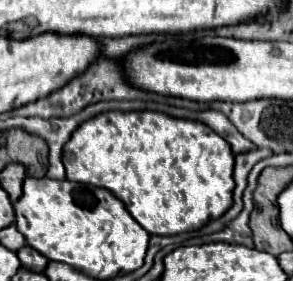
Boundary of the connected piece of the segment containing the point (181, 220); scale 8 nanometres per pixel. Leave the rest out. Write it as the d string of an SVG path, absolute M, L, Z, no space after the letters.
M158 111L100 113L72 133L62 161L70 181L112 191L152 235L200 229L232 205L232 149L200 121L176 119Z

